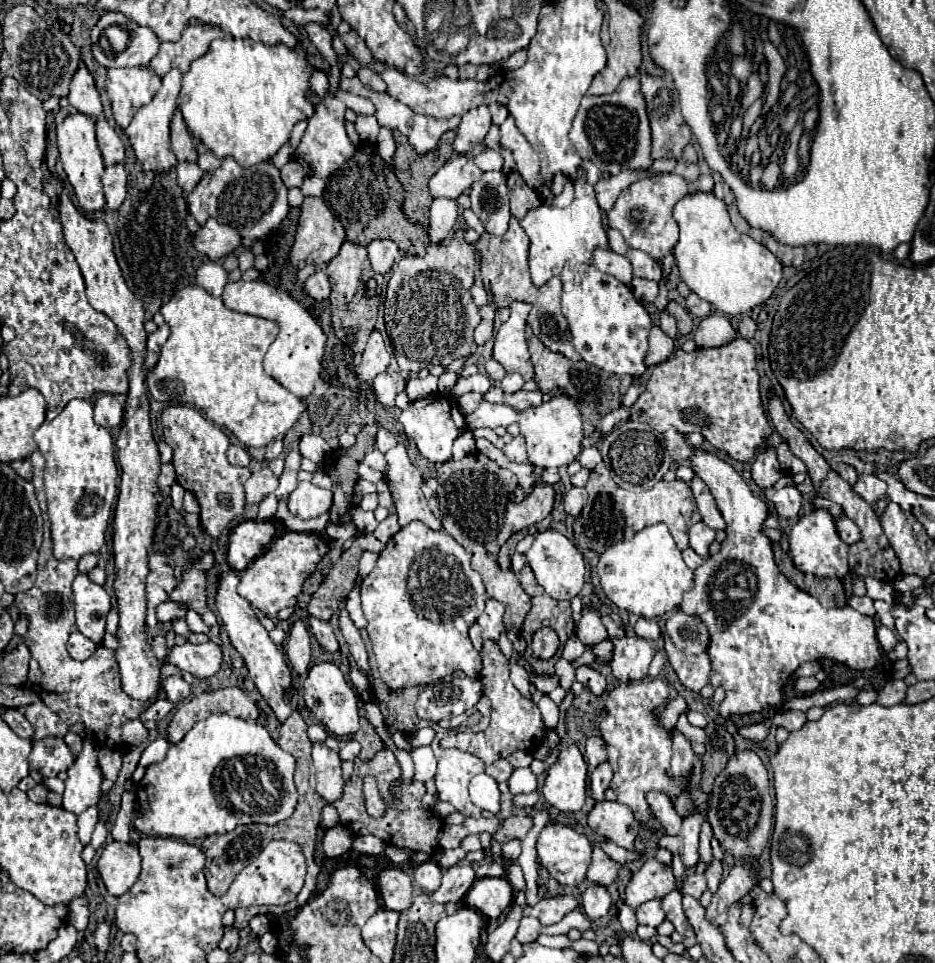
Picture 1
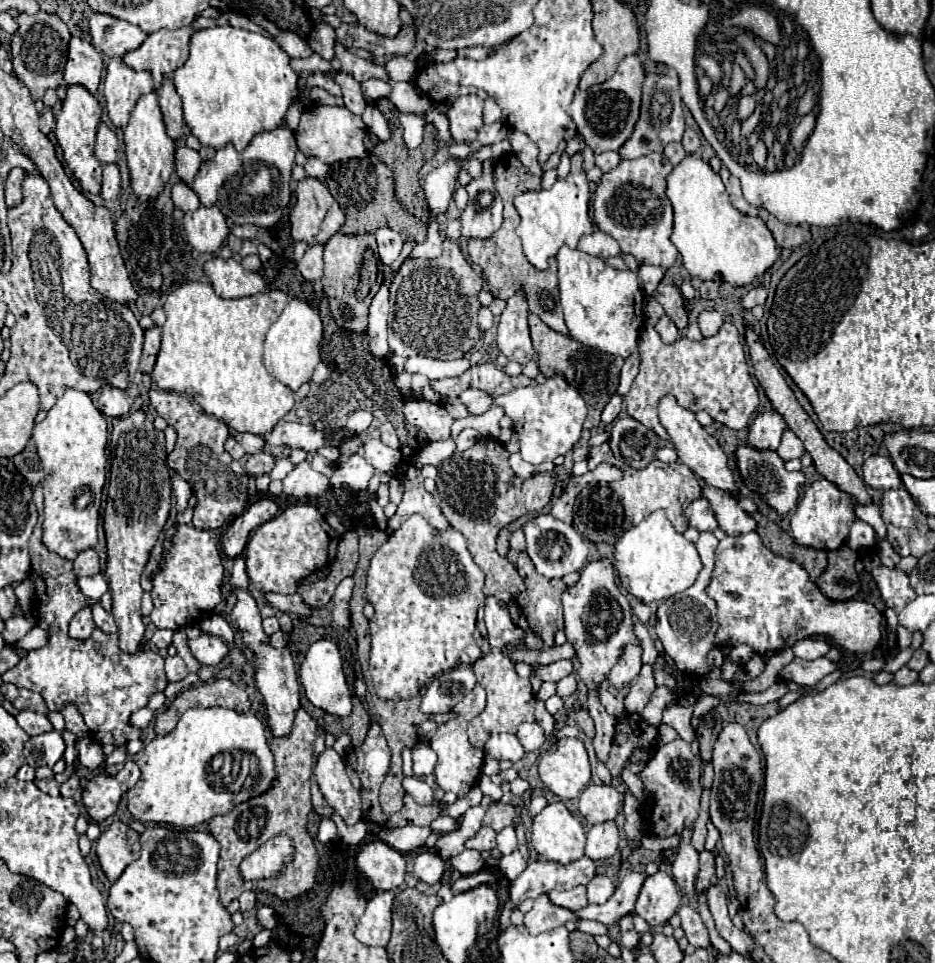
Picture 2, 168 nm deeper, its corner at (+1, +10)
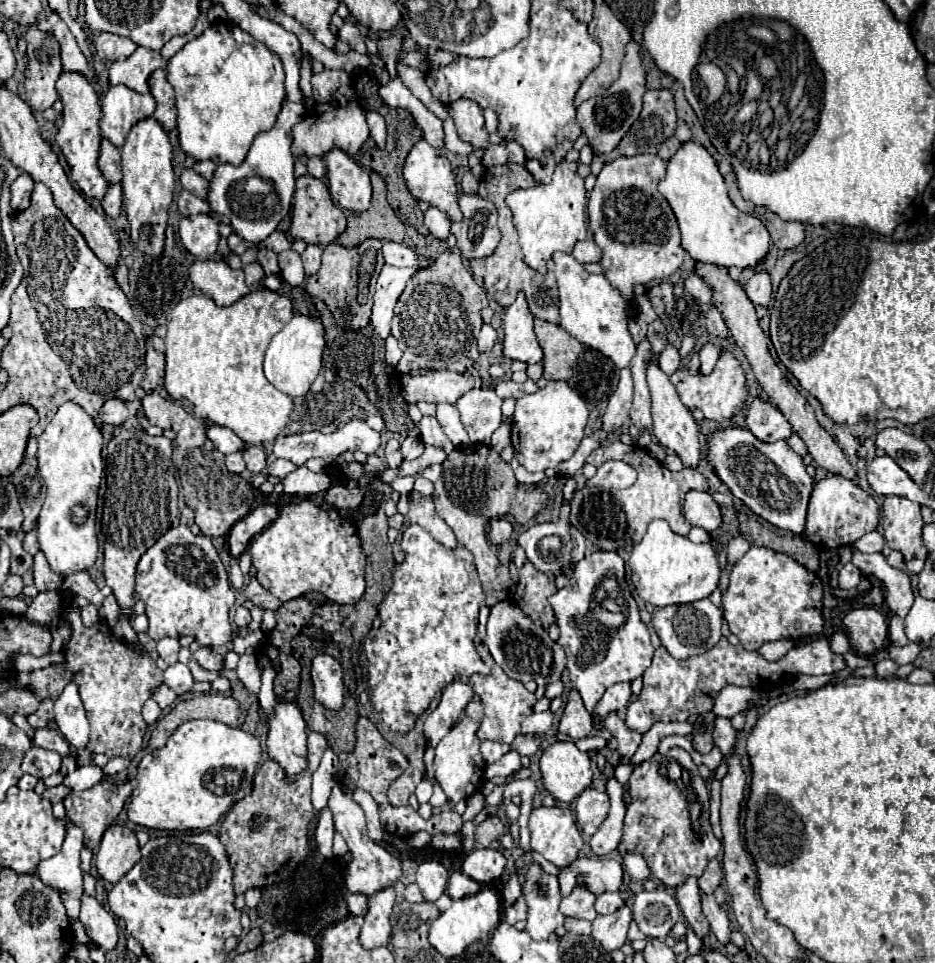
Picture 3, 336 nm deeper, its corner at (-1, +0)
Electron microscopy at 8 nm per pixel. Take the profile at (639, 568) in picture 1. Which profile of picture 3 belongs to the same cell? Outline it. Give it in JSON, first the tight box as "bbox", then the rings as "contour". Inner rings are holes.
{"bbox":[628,519,720,607],"contour":[[[658,519],[648,525],[644,539],[632,549],[628,565],[636,593],[654,607],[666,607],[710,597],[716,591],[720,577],[718,555],[720,549],[714,547],[712,541],[692,543],[688,537],[676,535],[666,521]]]}

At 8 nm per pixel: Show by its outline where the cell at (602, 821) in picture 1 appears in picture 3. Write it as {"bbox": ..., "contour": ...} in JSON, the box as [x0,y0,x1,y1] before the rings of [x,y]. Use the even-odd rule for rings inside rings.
{"bbox":[576,789,610,837],"contour":[[[584,789],[584,793],[578,795],[578,801],[576,801],[576,821],[578,821],[578,827],[588,835],[592,837],[598,827],[602,825],[602,821],[606,819],[608,815],[608,809],[610,809],[610,801],[608,801],[608,795],[602,793],[602,791],[596,791],[596,789]]]}

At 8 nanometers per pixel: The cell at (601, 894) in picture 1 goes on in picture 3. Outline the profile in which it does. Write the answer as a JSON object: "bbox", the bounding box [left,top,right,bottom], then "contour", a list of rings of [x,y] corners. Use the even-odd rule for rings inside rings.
{"bbox":[596,893,624,915],"contour":[[[602,893],[598,895],[596,899],[596,911],[600,915],[608,915],[608,913],[614,913],[616,909],[620,909],[624,905],[624,899],[620,893]]]}

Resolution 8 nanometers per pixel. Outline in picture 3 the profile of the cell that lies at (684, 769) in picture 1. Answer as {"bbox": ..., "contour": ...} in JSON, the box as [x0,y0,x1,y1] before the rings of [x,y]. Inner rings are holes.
{"bbox":[618,747,722,889],"contour":[[[672,747],[666,755],[656,753],[652,759],[634,767],[628,779],[628,793],[632,801],[626,805],[618,853],[642,855],[650,873],[670,889],[684,885],[688,877],[700,877],[722,845],[712,833],[708,821],[710,793],[692,757],[680,747]]]}

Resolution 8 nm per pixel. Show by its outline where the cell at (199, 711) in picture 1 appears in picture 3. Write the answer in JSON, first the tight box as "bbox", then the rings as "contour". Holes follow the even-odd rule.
{"bbox":[150,693,246,749],"contour":[[[204,693],[200,697],[180,701],[168,715],[164,715],[164,719],[156,723],[156,729],[150,737],[150,749],[164,747],[172,731],[190,719],[214,719],[224,725],[240,727],[244,723],[244,717],[246,709],[232,697]]]}

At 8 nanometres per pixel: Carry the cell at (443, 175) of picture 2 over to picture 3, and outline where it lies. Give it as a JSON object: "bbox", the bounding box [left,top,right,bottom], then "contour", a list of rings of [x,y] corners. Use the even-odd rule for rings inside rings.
{"bbox":[424,207,450,241],"contour":[[[430,207],[424,215],[424,225],[430,231],[430,235],[438,241],[444,241],[450,235],[450,219],[436,207]]]}

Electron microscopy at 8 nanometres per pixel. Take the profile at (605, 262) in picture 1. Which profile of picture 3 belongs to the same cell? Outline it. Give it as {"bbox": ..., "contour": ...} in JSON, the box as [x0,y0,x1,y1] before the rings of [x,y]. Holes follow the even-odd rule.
{"bbox":[572,239,602,263],"contour":[[[584,239],[584,241],[578,241],[574,245],[572,257],[576,261],[580,261],[580,263],[598,263],[600,257],[602,257],[602,251],[600,251],[600,247],[592,239]]]}

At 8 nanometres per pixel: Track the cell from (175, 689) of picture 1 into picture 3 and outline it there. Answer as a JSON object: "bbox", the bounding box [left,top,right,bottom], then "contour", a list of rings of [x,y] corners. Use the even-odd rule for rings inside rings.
{"bbox":[164,663,194,695],"contour":[[[176,663],[176,665],[170,665],[166,671],[164,671],[164,683],[176,693],[176,695],[184,695],[192,689],[194,685],[194,677],[190,673],[190,669],[184,665],[184,663]]]}

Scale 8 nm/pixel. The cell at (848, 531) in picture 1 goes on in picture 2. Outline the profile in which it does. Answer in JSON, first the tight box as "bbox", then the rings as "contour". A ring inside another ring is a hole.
{"bbox":[846,521,876,551],"contour":[[[854,521],[852,527],[850,527],[850,535],[848,535],[848,541],[846,545],[856,549],[856,551],[864,551],[864,549],[870,549],[874,547],[876,543],[876,533],[870,525],[866,525],[864,521]]]}

